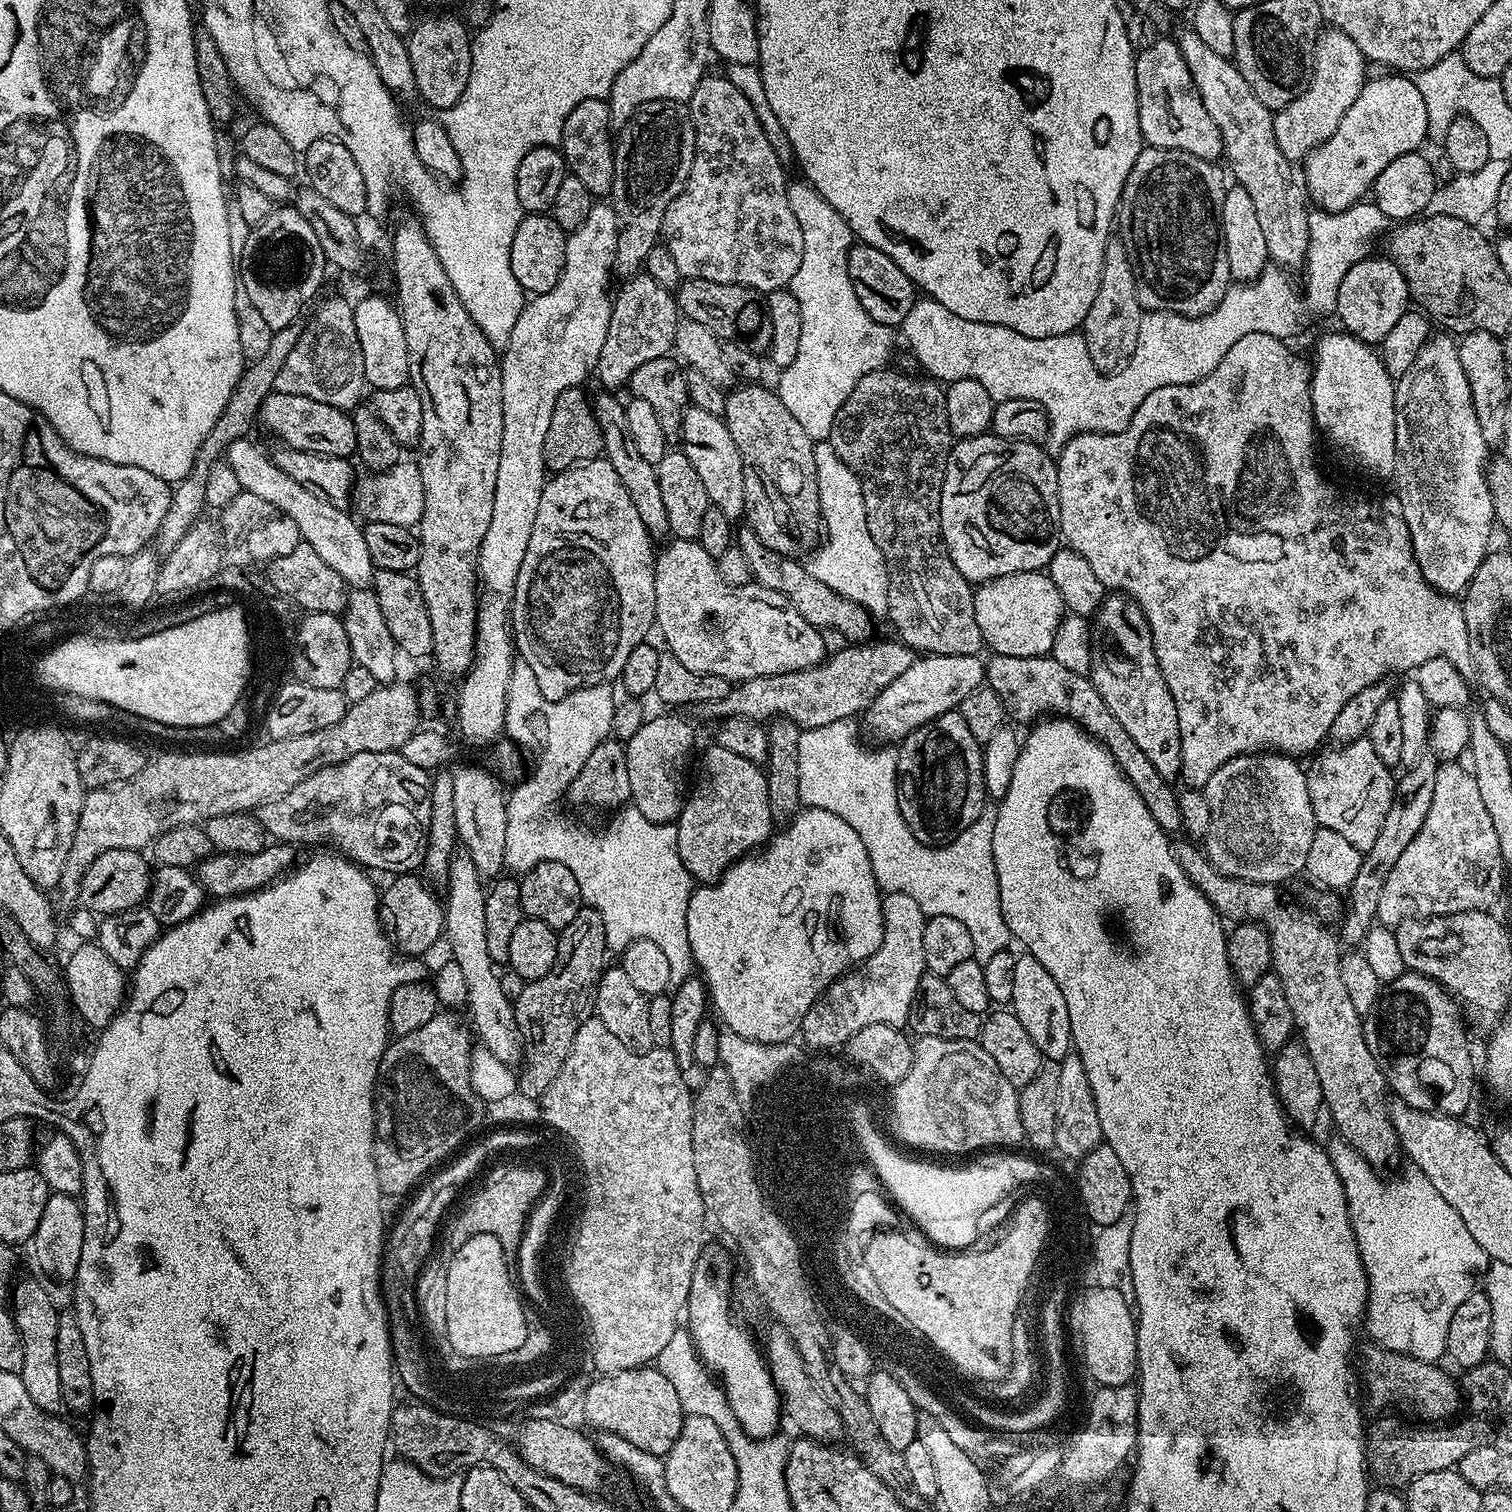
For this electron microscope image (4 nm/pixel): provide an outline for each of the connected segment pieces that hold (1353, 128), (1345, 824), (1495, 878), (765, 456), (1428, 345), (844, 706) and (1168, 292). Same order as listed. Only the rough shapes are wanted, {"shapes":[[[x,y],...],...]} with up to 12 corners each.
{"shapes":[[[1404,74],[1369,79],[1303,161],[1317,209],[1346,210],[1428,140]],[[1366,738],[1307,769],[1319,827],[1363,854],[1382,834],[1393,769]],[[1441,763],[1376,920],[1495,909],[1506,869],[1478,782]],[[771,387],[725,395],[747,527],[795,557],[822,539],[814,441]],[[1451,335],[1395,381],[1394,495],[1456,596],[1497,521]],[[899,639],[852,642],[806,670],[739,681],[712,721],[852,720],[910,670]],[[1145,146],[1118,236],[1141,309],[1205,316],[1233,278],[1220,166]]]}

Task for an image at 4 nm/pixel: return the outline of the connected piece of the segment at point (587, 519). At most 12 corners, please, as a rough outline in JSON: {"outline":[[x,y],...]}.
{"outline":[[614,466],[545,483],[512,599],[548,700],[656,623],[654,537]]}

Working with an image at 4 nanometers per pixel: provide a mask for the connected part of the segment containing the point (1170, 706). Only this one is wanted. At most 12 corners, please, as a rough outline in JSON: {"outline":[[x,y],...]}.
{"outline":[[1122,592],[1091,617],[1090,679],[1172,782],[1178,706],[1150,622]]}

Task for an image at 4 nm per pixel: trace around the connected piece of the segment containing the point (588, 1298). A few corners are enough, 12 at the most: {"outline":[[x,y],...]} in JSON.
{"outline":[[589,1018],[541,1097],[588,1160],[596,1372],[655,1362],[704,1244],[693,1089]]}

